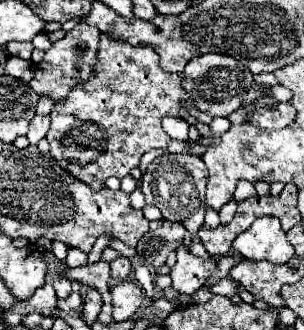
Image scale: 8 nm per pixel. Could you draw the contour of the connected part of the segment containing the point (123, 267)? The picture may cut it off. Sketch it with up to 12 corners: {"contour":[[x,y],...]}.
{"contour":[[128,258],[112,262],[112,278],[126,280],[132,272]]}

